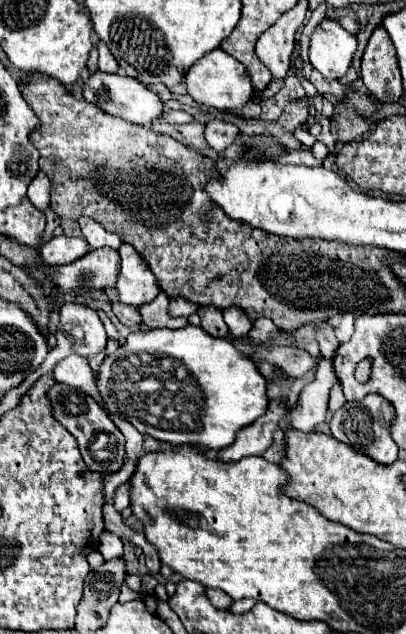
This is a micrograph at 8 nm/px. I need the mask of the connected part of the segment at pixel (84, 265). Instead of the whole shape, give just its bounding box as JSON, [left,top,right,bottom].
[44,249,120,291]

